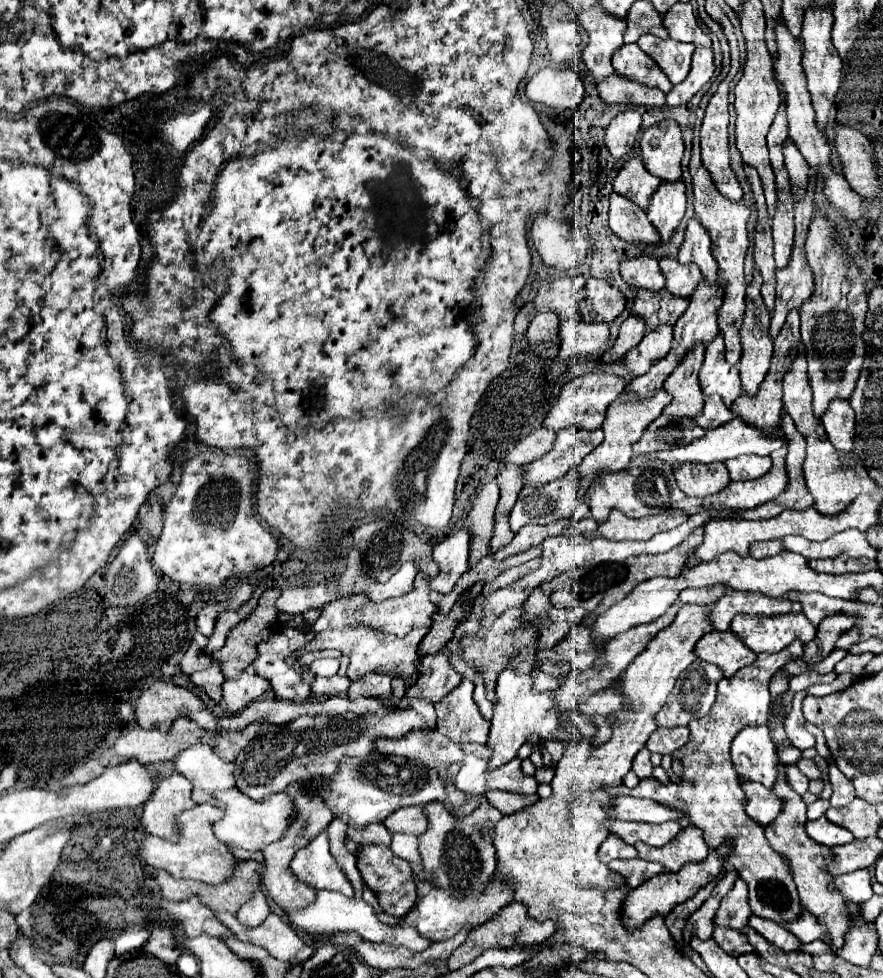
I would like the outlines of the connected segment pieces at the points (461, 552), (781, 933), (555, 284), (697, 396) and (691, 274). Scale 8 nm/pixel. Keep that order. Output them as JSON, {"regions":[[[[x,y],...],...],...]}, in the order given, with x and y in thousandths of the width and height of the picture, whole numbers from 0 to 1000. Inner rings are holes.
{"regions":[[[[523,538],[521,544],[510,546],[492,560],[492,575],[498,579],[498,587],[487,593],[492,605],[507,607],[519,591],[530,583],[532,562],[532,540]]],[[[854,935],[849,937],[847,947],[852,947],[858,955],[863,955],[870,963],[879,965],[879,967],[886,969],[886,971],[904,971],[906,965],[908,965],[897,953],[888,951],[888,949],[881,947],[879,943],[874,943],[874,941],[865,941],[865,939],[854,937]]],[[[641,280],[614,292],[605,305],[609,319],[630,319],[634,327],[657,327],[652,299],[664,290],[661,282]]],[[[786,352],[763,380],[754,387],[752,397],[763,405],[761,413],[752,419],[757,425],[788,425],[797,415],[797,403],[790,391],[790,378],[797,370],[797,352]]],[[[747,264],[747,274],[754,284],[754,294],[768,303],[781,303],[788,290],[795,286],[793,274],[788,270],[770,270],[766,264]]]]}

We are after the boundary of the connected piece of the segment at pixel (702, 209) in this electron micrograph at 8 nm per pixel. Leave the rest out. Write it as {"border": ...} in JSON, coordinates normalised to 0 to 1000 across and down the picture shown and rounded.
{"border":[[[784,157],[781,162],[781,180],[784,180],[784,190],[786,190],[786,217],[806,241],[806,260],[811,262],[811,268],[815,272],[815,288],[822,288],[818,313],[813,317],[813,335],[820,346],[822,354],[822,370],[824,372],[836,372],[838,368],[838,333],[840,333],[840,323],[843,323],[843,301],[845,301],[845,286],[843,286],[843,262],[847,254],[847,241],[845,241],[845,227],[849,223],[849,211],[845,207],[829,207],[822,200],[818,200],[806,186],[804,176],[797,172],[793,157]]]}

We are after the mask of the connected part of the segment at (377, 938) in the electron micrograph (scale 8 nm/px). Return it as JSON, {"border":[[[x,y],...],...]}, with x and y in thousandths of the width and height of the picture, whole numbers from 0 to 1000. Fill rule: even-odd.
{"border":[[[362,910],[362,912],[358,912],[358,918],[356,918],[356,922],[351,926],[322,930],[322,935],[324,935],[324,939],[328,941],[331,947],[335,947],[337,951],[342,951],[347,955],[378,957],[378,955],[387,955],[387,953],[403,953],[414,963],[435,963],[435,965],[444,965],[444,967],[460,967],[467,973],[476,973],[476,971],[482,971],[487,967],[487,961],[478,959],[471,953],[471,949],[467,949],[462,945],[437,947],[437,945],[428,943],[426,935],[424,935],[424,928],[417,922],[392,918],[390,914],[383,914],[383,912]]]}

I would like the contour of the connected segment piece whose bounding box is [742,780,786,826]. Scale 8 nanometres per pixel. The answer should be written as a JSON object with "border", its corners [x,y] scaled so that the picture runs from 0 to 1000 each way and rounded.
{"border":[[[840,798],[840,806],[845,810],[845,818],[847,818],[847,834],[852,834],[852,838],[861,840],[863,845],[870,845],[877,836],[881,836],[881,832],[888,828],[890,818],[879,814],[874,808],[865,806],[863,802],[843,802]]]}

